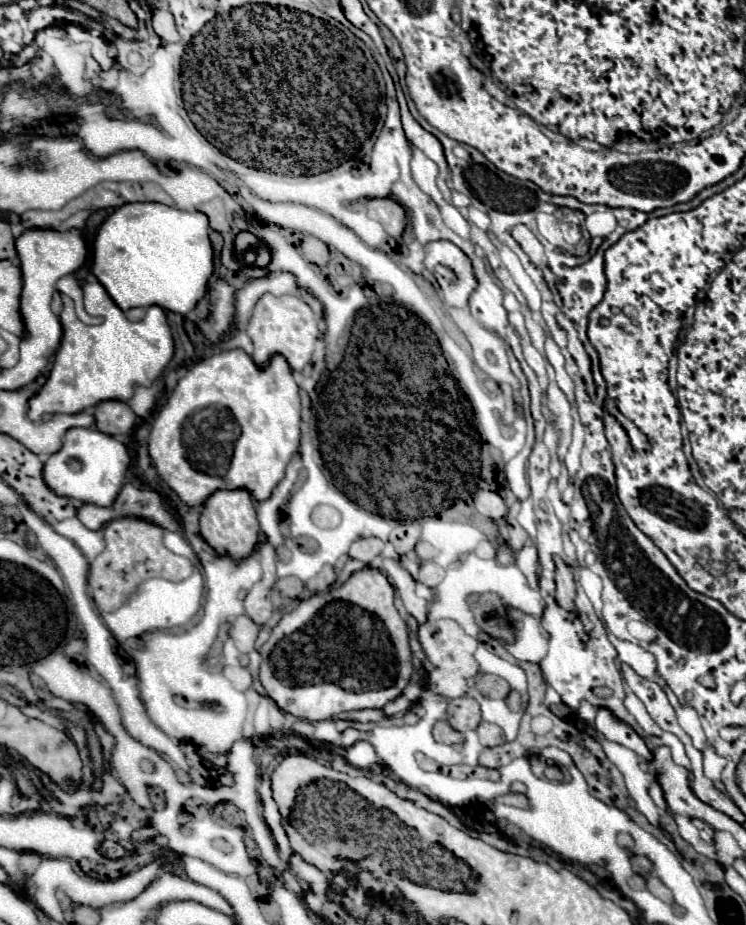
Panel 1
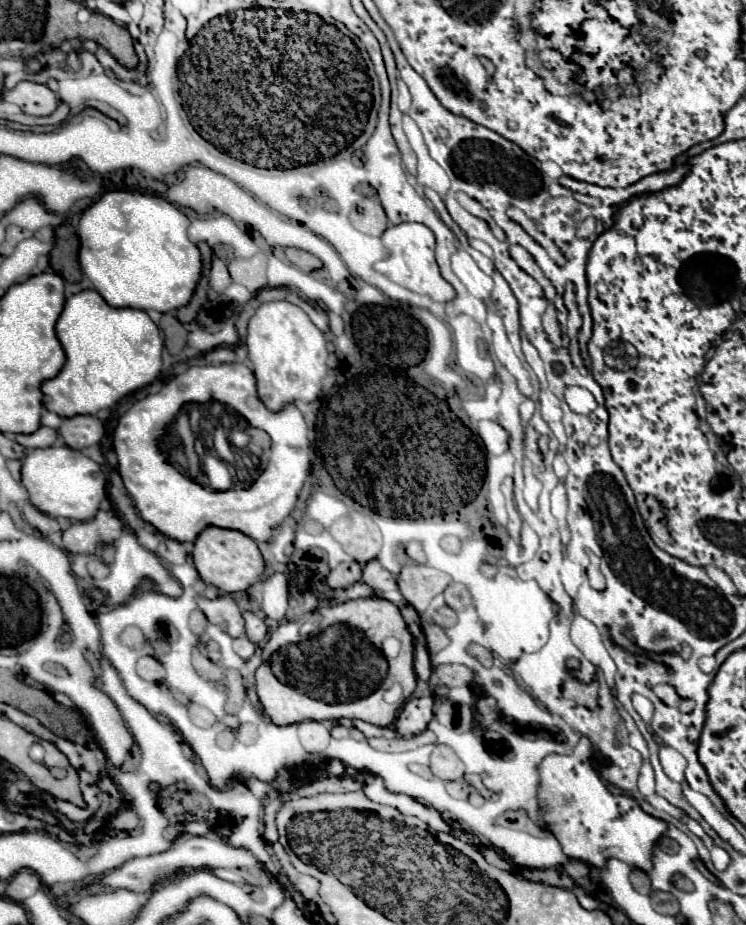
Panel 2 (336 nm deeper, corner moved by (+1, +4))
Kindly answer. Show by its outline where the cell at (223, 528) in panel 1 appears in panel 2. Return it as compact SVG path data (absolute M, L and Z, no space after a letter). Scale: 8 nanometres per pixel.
M218 526L204 528L194 542L192 558L202 580L218 586L224 592L244 592L264 574L264 560L260 556L258 544L238 530Z

